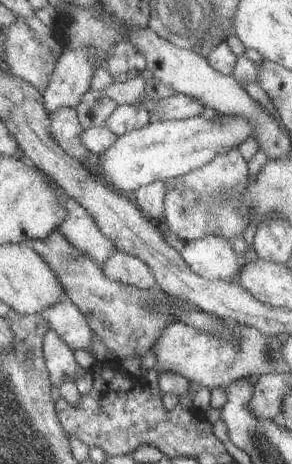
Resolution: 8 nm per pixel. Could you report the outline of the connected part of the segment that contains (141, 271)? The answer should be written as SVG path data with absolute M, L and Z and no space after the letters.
M116 251L112 257L100 264L100 267L108 279L121 284L143 290L153 290L157 287L153 271L136 256Z

